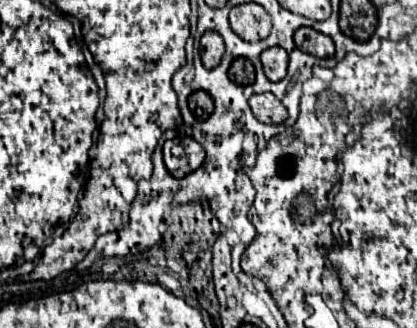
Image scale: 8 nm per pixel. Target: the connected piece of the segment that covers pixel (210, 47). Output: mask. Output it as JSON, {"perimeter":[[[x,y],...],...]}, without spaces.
{"perimeter":[[[207,30],[203,36],[201,36],[201,60],[207,68],[215,68],[221,58],[225,54],[225,44],[223,44],[223,38],[219,34],[215,34],[213,30]]]}

